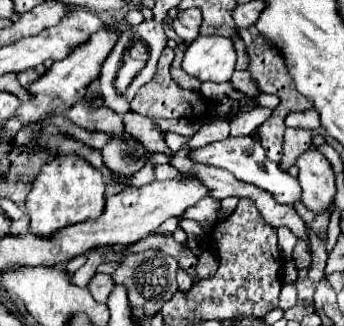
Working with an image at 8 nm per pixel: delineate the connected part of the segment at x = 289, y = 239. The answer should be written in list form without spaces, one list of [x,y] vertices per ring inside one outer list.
[[[277,228],[277,236],[279,236],[279,250],[281,250],[281,254],[283,254],[287,260],[291,260],[297,238],[293,238],[293,234],[291,234],[289,230],[285,230],[285,228]]]

